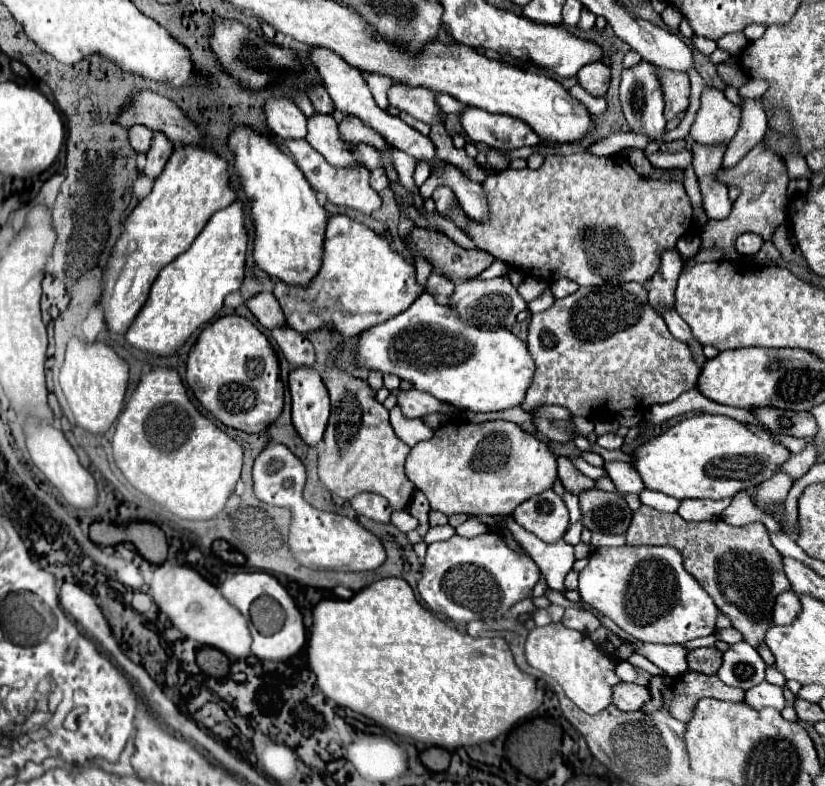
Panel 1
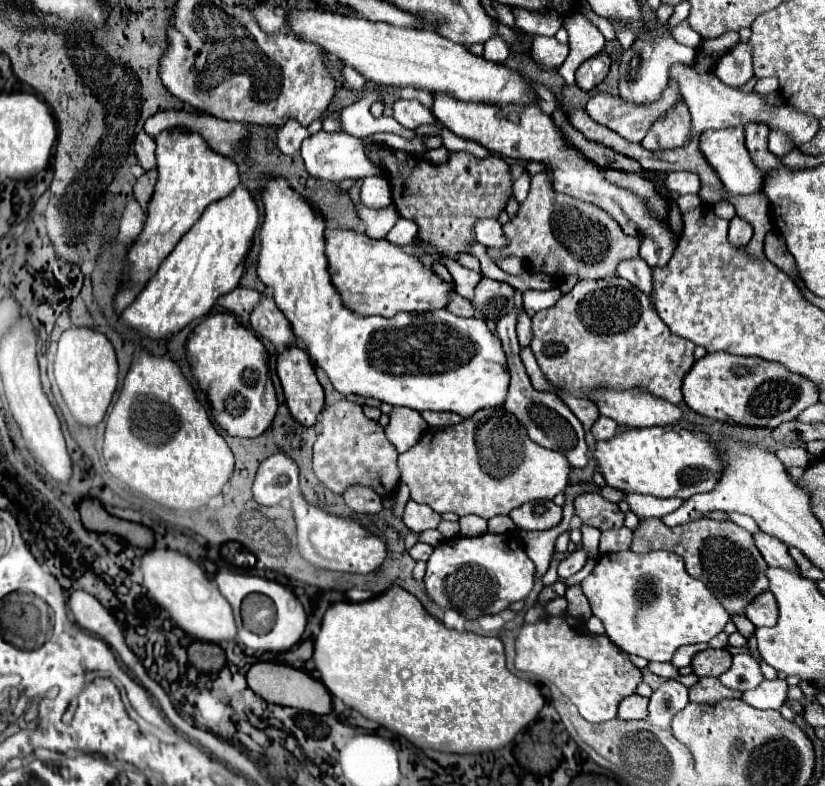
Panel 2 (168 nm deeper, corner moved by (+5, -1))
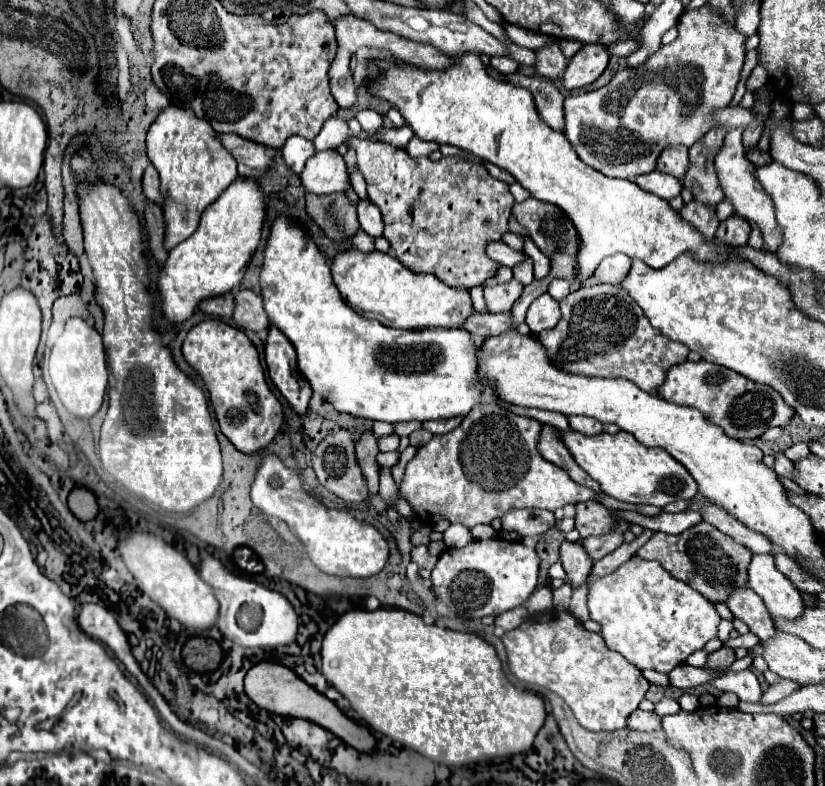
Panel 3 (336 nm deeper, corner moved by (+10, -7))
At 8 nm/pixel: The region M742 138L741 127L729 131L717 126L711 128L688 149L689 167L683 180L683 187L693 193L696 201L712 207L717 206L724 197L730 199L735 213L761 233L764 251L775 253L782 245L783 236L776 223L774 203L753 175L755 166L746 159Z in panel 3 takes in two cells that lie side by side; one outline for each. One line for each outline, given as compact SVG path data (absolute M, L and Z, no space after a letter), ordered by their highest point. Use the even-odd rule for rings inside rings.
M715 126L688 149L689 167L683 187L693 193L696 201L712 207L724 199L716 173L715 158L723 146L726 134L727 130Z
M736 127L727 131L723 146L715 158L715 168L719 177L720 187L725 198L730 199L735 213L747 220L751 227L756 227L762 235L763 249L767 252L776 252L782 245L782 231L776 223L775 207L770 195L761 188L760 181L756 180L753 171L755 166L746 159L742 143L743 128Z

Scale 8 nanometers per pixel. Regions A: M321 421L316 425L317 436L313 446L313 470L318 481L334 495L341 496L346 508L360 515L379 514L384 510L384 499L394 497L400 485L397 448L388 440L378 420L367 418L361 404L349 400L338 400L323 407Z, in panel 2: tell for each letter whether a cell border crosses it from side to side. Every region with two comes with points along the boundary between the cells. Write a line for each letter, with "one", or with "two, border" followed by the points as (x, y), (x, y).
A: two, border (340, 495), (348, 487), (363, 485), (371, 488), (384, 498)

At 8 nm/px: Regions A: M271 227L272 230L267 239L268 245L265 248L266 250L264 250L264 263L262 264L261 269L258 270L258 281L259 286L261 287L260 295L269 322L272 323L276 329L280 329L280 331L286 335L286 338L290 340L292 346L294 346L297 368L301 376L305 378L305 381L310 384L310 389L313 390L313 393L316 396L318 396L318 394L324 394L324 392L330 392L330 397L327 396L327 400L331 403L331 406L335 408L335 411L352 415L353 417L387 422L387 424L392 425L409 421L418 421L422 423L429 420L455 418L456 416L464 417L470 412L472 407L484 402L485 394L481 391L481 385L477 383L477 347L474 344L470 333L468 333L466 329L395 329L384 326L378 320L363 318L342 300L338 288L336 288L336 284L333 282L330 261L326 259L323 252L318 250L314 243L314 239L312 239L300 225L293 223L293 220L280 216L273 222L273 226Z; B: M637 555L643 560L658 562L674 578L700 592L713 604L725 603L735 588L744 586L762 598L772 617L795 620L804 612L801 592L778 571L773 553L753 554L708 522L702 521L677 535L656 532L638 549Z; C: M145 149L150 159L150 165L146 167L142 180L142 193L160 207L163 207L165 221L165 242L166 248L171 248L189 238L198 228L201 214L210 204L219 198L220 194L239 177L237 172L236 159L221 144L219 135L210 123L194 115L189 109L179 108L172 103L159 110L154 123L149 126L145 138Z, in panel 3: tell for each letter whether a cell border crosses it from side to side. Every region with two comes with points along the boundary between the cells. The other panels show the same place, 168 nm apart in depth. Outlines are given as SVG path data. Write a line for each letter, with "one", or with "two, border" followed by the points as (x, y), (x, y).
A: one
B: two, border (753, 554), (748, 562), (746, 571), (747, 586)
C: two, border (151, 163), (158, 174), (159, 189), (164, 198), (163, 206)

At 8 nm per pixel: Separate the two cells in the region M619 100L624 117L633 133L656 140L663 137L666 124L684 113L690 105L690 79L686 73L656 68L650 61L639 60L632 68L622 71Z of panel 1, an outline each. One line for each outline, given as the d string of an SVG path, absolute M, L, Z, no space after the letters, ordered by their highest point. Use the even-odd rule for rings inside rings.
M639 60L632 68L625 68L622 71L620 81L619 100L624 117L633 133L656 140L663 137L667 121L665 119L665 101L662 91L661 74L650 61Z
M657 68L661 74L662 91L665 101L665 119L672 121L684 113L690 105L690 79L686 73Z

